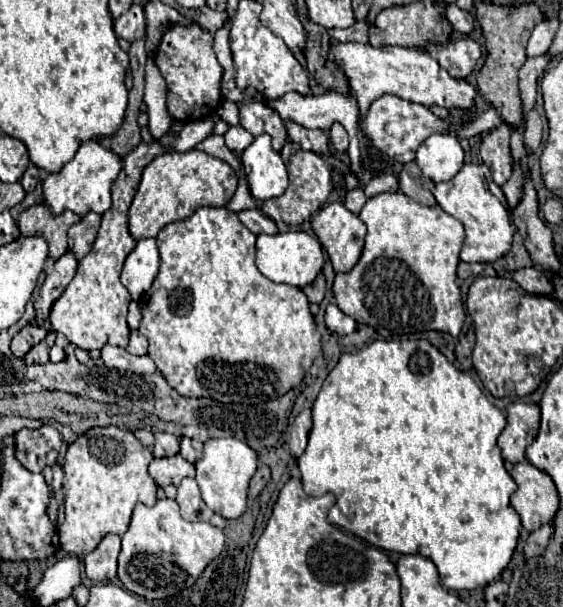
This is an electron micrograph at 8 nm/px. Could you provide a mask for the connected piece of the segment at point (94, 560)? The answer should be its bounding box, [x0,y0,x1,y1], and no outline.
[84,535,120,581]

